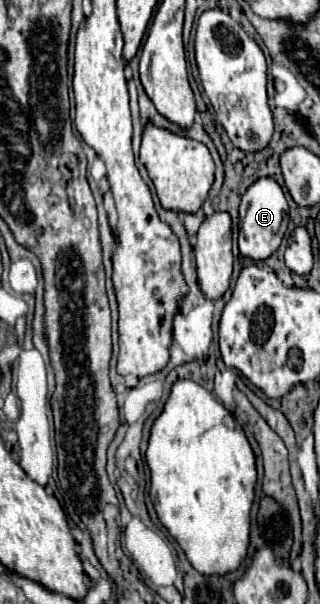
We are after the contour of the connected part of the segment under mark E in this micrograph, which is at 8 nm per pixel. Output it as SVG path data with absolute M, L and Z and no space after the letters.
M265 177L253 183L243 195L241 207L239 207L239 251L241 255L253 261L263 261L271 257L279 249L281 239L287 231L287 223L289 223L287 213L289 213L289 207L287 207L285 195L275 179Z

